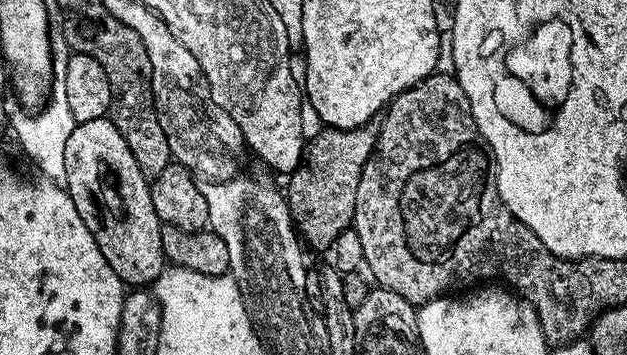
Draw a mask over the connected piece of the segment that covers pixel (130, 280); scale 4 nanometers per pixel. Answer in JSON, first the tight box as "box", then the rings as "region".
{"box":[65,117,165,288],"region":[[[110,117],[80,122],[73,128],[72,135],[65,143],[65,189],[67,195],[73,200],[73,204],[77,204],[77,213],[81,215],[81,220],[85,220],[85,228],[89,228],[89,232],[93,232],[93,240],[97,240],[97,248],[101,248],[101,256],[105,256],[105,260],[109,260],[109,268],[113,268],[113,272],[117,272],[119,279],[131,288],[147,288],[155,283],[165,269],[165,255],[161,244],[163,226],[153,208],[149,179],[141,172],[141,168],[137,168],[137,160],[133,160],[133,152],[129,152],[129,144],[125,144],[125,136],[121,136],[121,132],[117,132],[115,123]]]}

